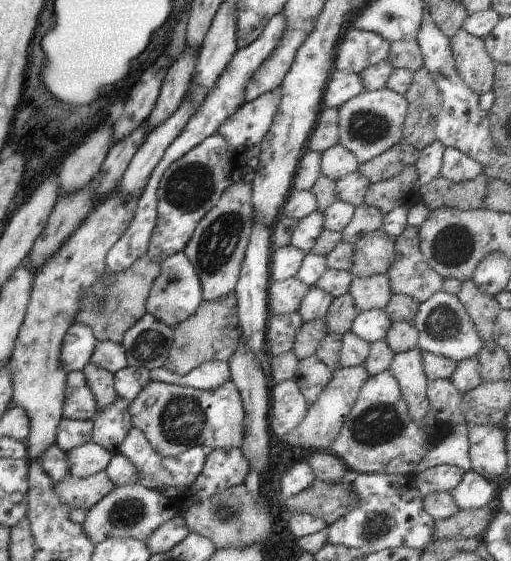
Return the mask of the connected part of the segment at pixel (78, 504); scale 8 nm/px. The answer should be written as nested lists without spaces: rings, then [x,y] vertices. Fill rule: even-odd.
[[[106,471],[87,478],[69,474],[64,481],[53,482],[53,491],[61,497],[61,501],[65,501],[71,508],[87,510],[107,497],[115,487]]]

